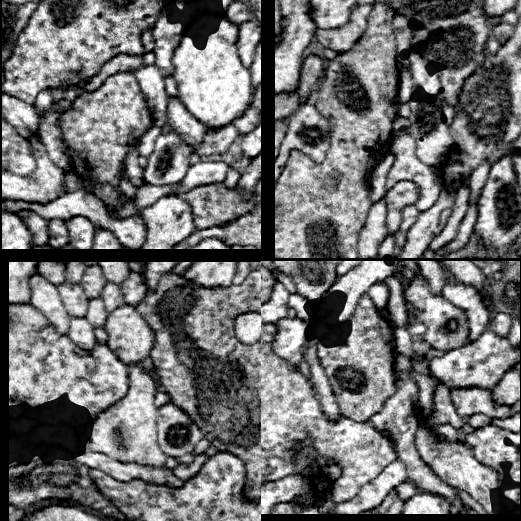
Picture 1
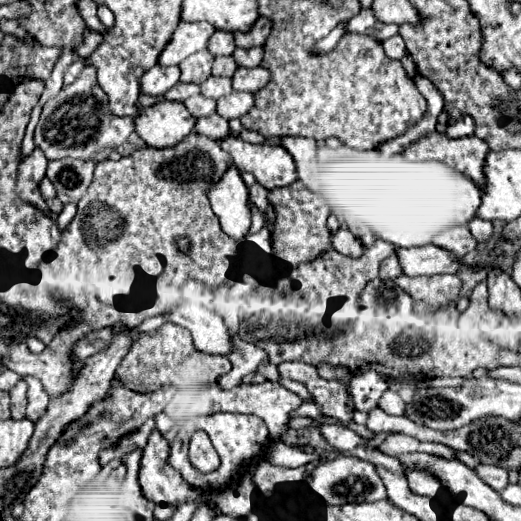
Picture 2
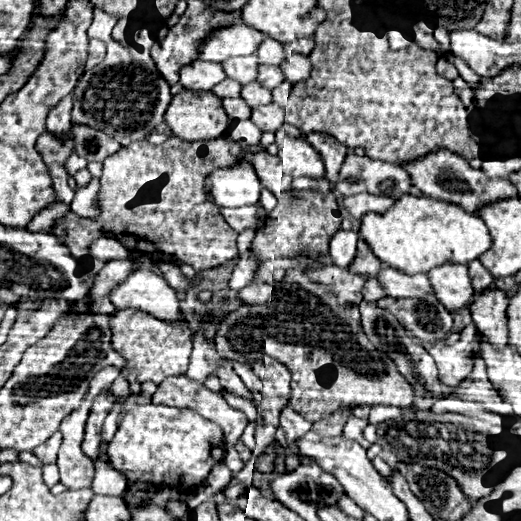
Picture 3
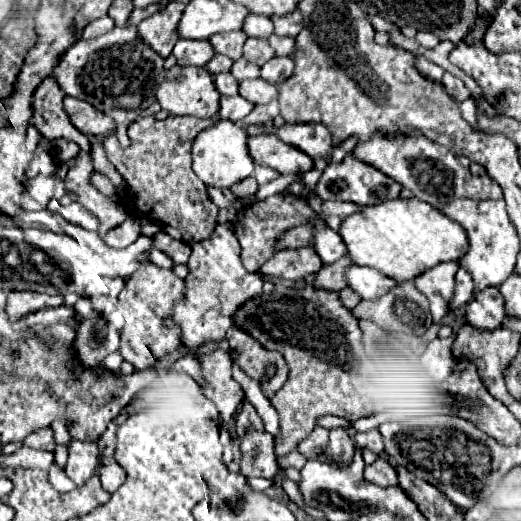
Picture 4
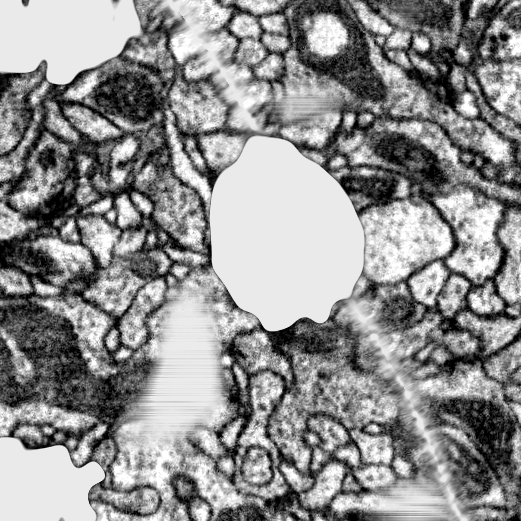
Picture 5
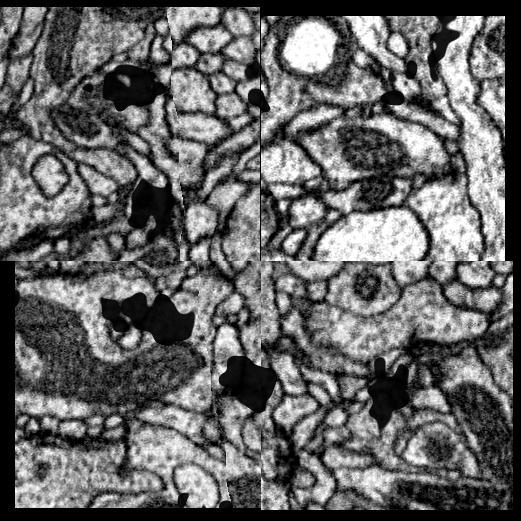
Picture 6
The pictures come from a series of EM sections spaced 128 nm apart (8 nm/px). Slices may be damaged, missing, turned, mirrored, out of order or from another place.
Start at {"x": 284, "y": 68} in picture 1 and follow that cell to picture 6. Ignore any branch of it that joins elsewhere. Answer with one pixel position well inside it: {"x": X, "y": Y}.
{"x": 312, "y": 261}

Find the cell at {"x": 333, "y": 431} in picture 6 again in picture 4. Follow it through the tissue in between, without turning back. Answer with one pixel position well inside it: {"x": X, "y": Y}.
{"x": 381, "y": 474}

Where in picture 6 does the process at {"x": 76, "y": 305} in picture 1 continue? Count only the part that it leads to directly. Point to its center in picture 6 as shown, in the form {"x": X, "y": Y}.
{"x": 210, "y": 41}

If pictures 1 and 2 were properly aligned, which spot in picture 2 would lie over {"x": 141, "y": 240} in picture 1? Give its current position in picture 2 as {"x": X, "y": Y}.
{"x": 257, "y": 139}

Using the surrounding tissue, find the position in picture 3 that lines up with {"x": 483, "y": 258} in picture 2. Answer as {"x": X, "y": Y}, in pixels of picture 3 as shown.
{"x": 483, "y": 304}

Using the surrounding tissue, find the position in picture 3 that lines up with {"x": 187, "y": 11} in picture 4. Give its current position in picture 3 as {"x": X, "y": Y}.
{"x": 189, "y": 33}

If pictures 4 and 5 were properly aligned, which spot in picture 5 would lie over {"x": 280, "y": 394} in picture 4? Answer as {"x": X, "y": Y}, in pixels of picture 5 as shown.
{"x": 288, "y": 410}

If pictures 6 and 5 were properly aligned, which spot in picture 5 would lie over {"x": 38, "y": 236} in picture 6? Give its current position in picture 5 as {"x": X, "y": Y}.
{"x": 41, "y": 223}

